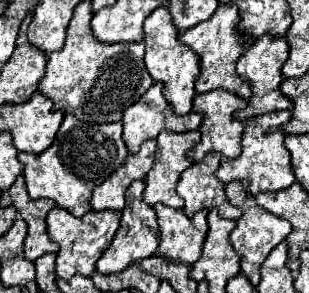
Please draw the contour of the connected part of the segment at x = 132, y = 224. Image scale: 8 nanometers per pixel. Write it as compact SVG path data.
M135 180L129 186L129 190L127 190L127 204L125 204L125 210L121 214L121 226L119 226L119 230L117 230L111 246L97 260L97 272L101 272L101 274L121 272L131 262L139 262L139 260L155 254L155 250L159 246L157 216L155 216L155 210L143 202L143 198L141 198L143 190L145 190L145 182L143 180Z

